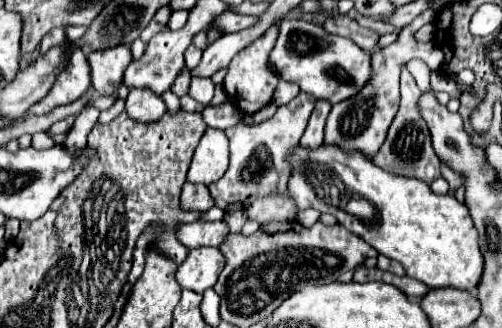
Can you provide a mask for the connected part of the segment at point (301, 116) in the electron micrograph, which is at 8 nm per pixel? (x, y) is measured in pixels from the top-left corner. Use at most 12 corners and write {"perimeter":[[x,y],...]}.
{"perimeter":[[300,91],[272,119],[224,131],[230,167],[208,185],[220,209],[286,193],[286,151],[314,101]]}

